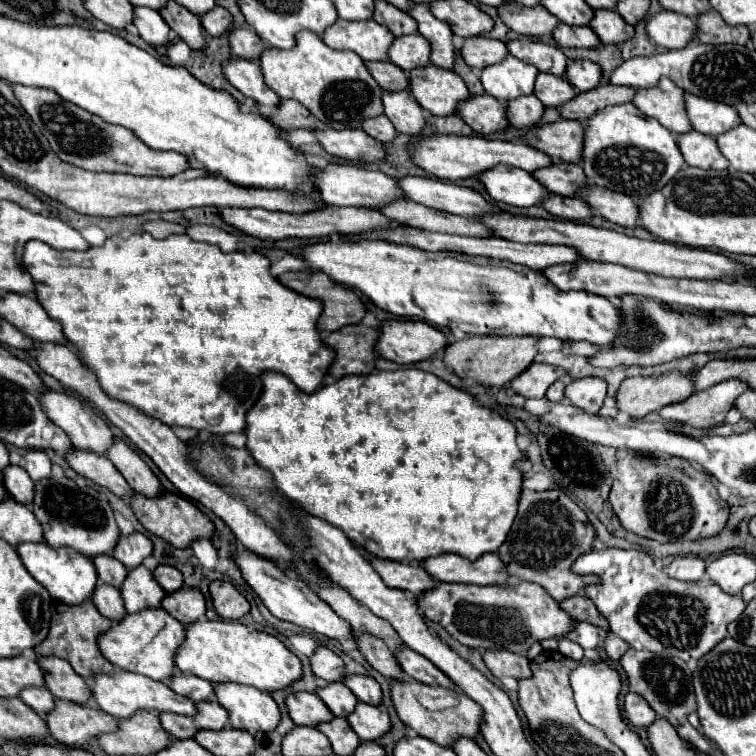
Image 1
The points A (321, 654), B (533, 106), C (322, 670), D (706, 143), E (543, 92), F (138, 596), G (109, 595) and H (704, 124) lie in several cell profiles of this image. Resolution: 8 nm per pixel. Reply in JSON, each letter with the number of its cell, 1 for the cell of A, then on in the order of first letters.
{"A":1,"B":2,"C":1,"D":3,"E":4,"F":5,"G":6,"H":7}

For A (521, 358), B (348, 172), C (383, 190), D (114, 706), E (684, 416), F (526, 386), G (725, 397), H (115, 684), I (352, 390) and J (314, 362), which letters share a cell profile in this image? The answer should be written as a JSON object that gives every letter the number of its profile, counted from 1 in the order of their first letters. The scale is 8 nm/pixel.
{"A":1,"B":2,"C":2,"D":3,"E":4,"F":5,"G":4,"H":3,"I":6,"J":7}

